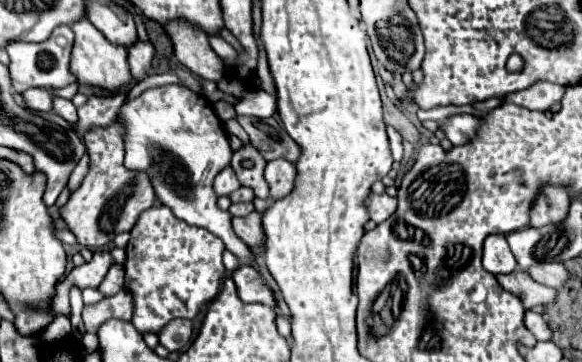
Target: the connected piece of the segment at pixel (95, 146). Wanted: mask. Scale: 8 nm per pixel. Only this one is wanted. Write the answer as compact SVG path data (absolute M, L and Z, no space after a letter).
M120 119L108 127L90 129L84 135L90 155L90 171L82 185L70 193L68 203L60 211L68 229L78 237L78 243L90 249L100 249L108 245L118 233L130 231L138 215L156 201L150 177L144 171L132 171L124 165L124 135L126 127Z

